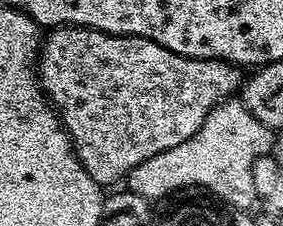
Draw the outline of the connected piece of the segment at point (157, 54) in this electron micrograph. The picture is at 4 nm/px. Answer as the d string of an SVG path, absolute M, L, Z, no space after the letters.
M59 26L51 29L47 34L50 35L47 38L45 35L40 46L40 57L36 63L36 70L40 75L40 85L46 97L50 99L58 117L62 119L66 133L70 135L74 153L78 155L78 161L92 176L92 180L96 180L103 188L109 188L113 182L121 183L126 175L132 172L132 168L136 168L136 164L164 152L168 148L176 148L176 144L184 144L184 140L188 140L201 128L208 112L212 112L212 108L219 102L227 101L231 96L237 95L244 81L243 71L232 62L219 62L216 58L180 56L147 38L131 38L128 34L105 34L99 30L89 30L87 26Z

